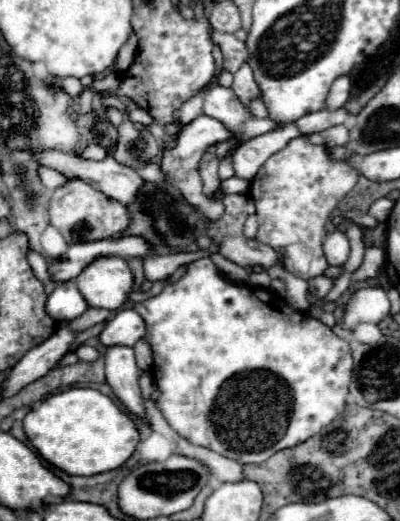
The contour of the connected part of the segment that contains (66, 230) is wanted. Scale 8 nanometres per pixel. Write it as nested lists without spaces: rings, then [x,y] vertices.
[[[70,179],[64,187],[58,187],[50,197],[50,223],[64,235],[64,239],[72,243],[84,243],[84,241],[100,241],[110,239],[116,233],[122,233],[130,225],[128,209],[106,197],[102,191],[94,189],[92,185],[86,185],[80,179]]]

